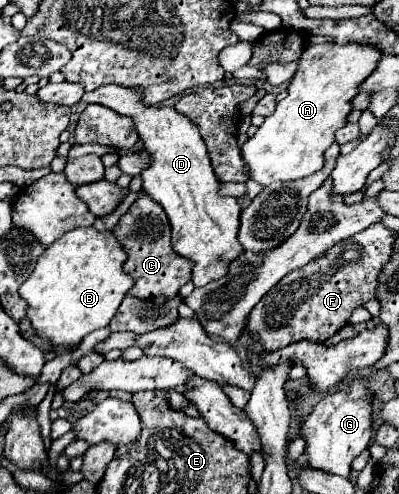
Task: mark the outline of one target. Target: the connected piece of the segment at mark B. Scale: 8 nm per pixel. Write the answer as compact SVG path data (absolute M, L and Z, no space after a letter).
M81 227L81 229L67 231L51 247L47 247L43 251L43 255L39 257L29 279L19 287L21 299L25 299L29 305L27 317L31 321L35 335L49 341L53 347L63 347L63 349L73 347L75 349L75 347L79 347L79 343L83 341L85 335L89 335L101 327L107 327L111 323L111 319L115 317L123 297L133 287L133 279L123 271L125 259L127 259L127 255L125 255L121 243L113 237L113 233L111 231L101 233L93 227Z

